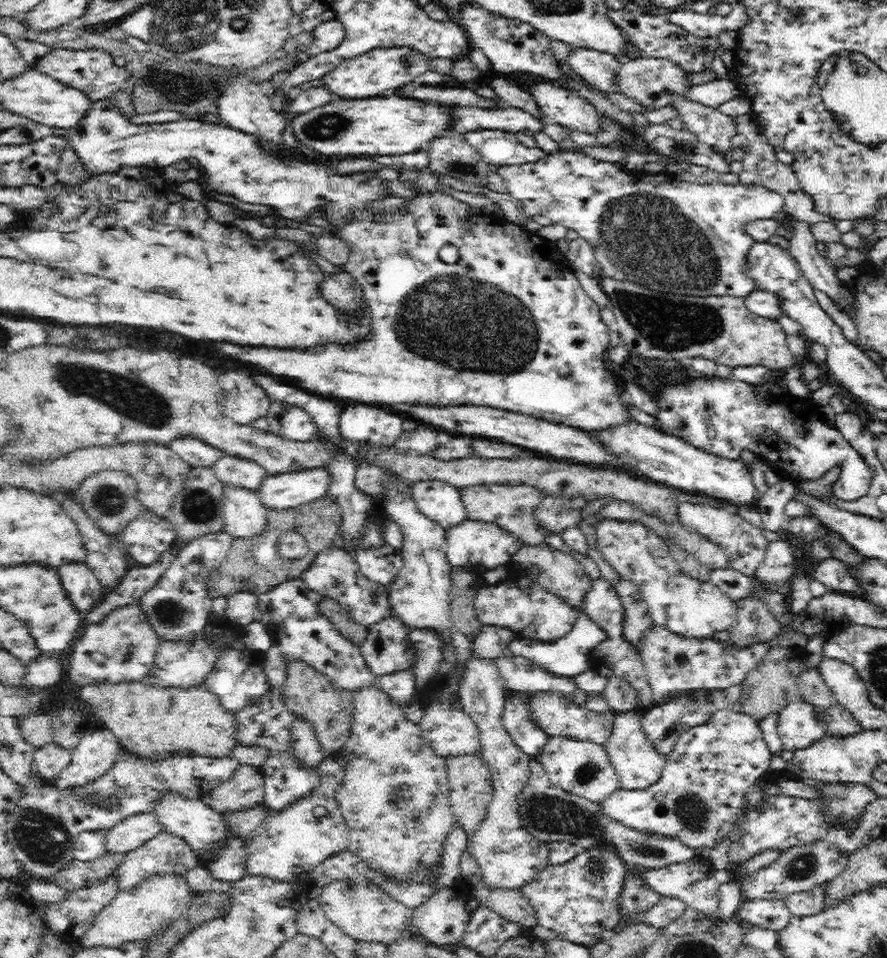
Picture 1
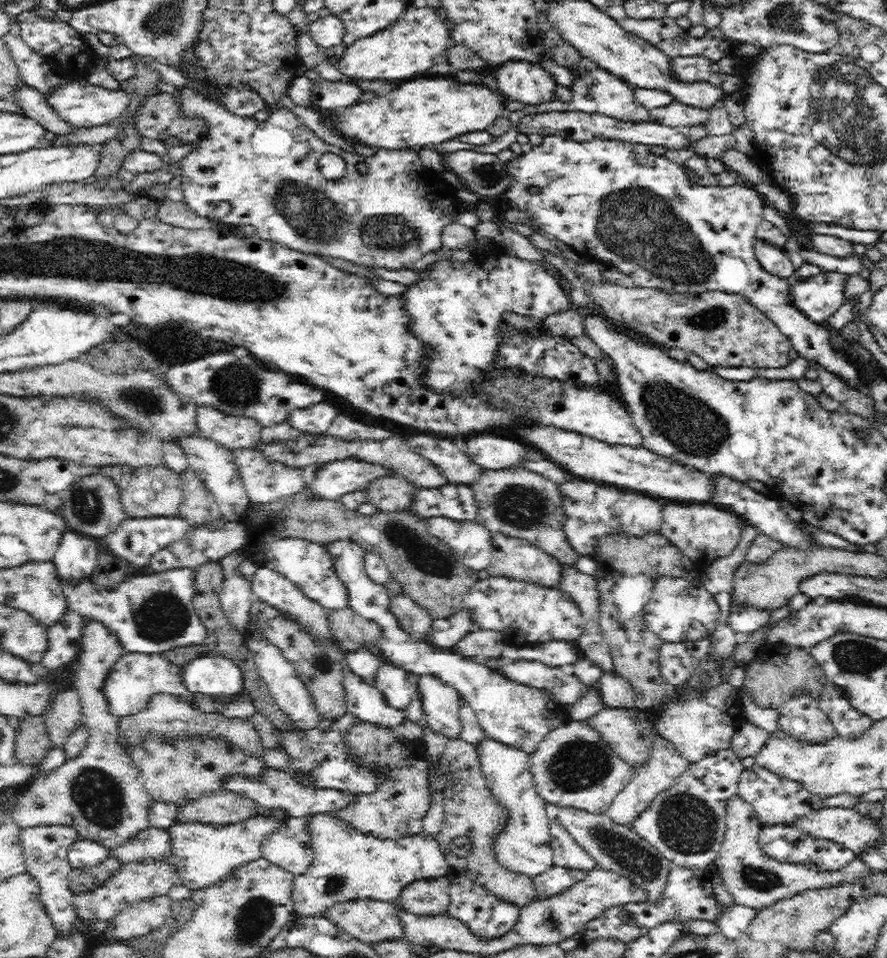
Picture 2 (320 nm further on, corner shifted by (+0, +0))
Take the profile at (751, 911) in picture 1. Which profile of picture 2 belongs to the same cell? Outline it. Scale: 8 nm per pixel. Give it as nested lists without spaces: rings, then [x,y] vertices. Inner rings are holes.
[[[735,902],[727,908],[721,908],[714,922],[722,933],[735,941],[746,932],[746,929],[752,924],[759,912],[760,909],[743,906]]]

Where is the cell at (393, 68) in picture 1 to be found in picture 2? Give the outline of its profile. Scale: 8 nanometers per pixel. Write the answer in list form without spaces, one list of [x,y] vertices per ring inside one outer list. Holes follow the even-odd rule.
[[[409,6],[409,11],[392,28],[374,37],[356,41],[343,52],[336,63],[339,65],[342,80],[348,83],[406,80],[430,70],[434,64],[444,62],[448,54],[447,49],[452,45],[448,36],[448,23],[436,11]]]

